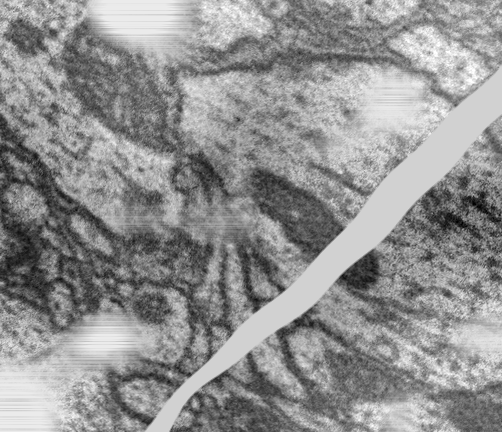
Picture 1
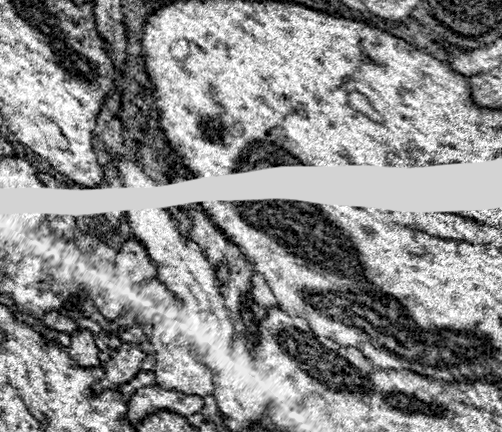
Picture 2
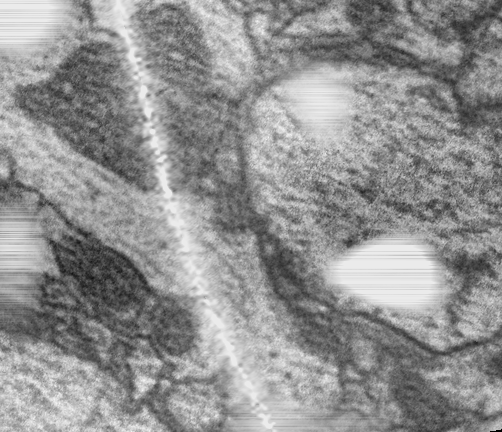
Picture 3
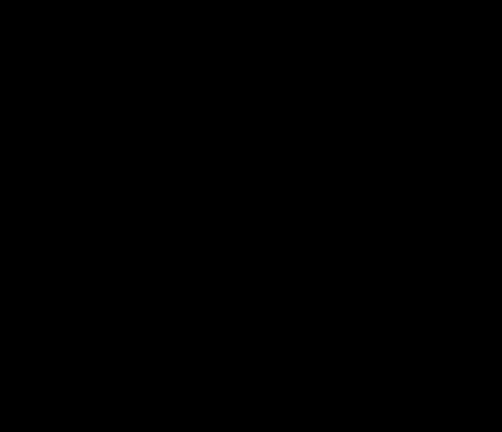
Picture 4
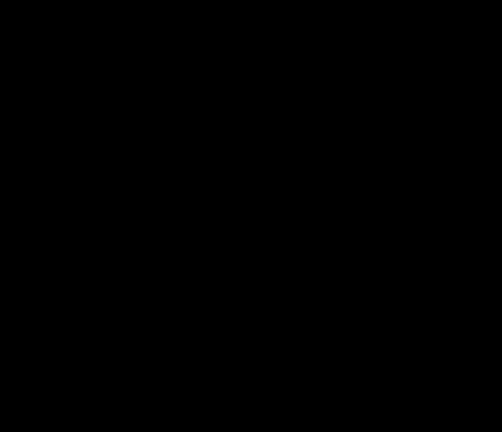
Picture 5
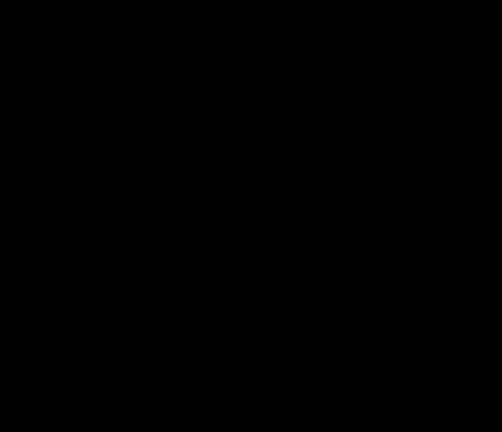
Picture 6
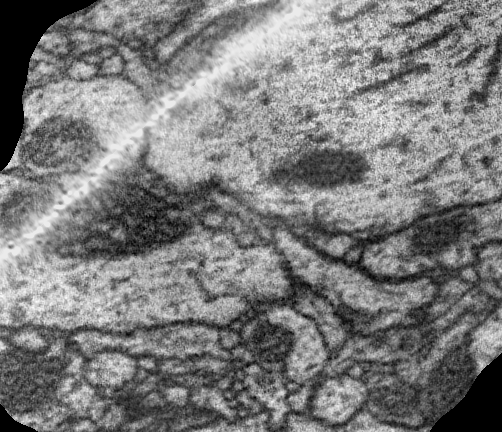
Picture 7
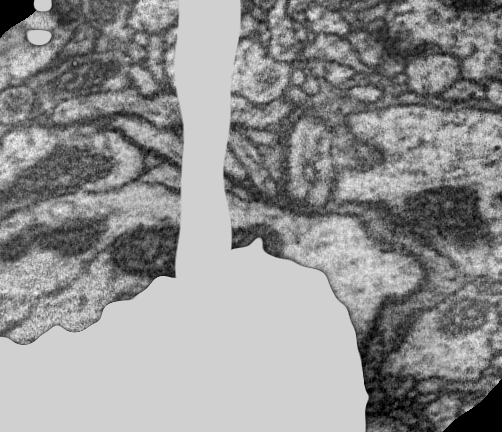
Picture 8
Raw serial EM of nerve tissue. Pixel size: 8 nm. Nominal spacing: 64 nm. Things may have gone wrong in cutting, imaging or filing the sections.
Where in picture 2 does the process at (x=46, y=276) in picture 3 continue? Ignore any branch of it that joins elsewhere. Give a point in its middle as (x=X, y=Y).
(x=15, y=182)

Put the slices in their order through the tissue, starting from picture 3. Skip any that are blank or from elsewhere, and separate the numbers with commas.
3, 7, 1, 8, 2

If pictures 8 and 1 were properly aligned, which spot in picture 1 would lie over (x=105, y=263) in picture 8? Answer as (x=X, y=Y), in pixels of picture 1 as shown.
(x=389, y=278)

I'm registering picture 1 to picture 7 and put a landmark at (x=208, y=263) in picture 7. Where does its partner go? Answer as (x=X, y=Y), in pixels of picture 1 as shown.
(x=158, y=199)

